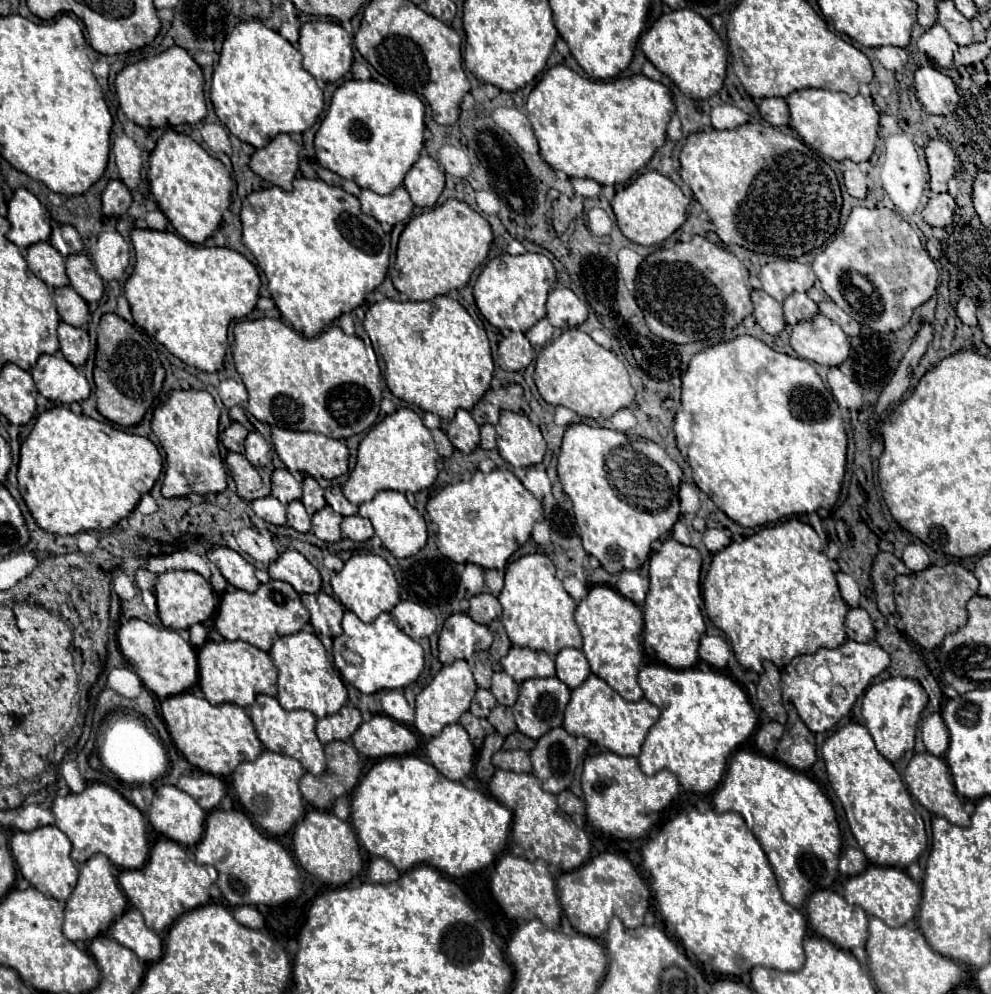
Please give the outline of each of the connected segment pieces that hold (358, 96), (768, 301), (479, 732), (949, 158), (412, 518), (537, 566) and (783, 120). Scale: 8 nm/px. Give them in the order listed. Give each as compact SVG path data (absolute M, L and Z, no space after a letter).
M375 80L343 82L315 134L315 154L323 168L381 196L393 194L423 148L425 104L415 96Z
M753 290L751 300L753 300L753 306L755 306L755 312L753 312L755 322L767 334L773 334L773 336L779 334L785 328L785 318L783 318L781 304L763 290Z
M465 712L465 714L461 716L459 724L469 732L471 740L475 740L475 738L483 740L485 736L489 736L489 734L495 732L495 728L493 728L487 720L483 720L483 718L475 718L471 712Z
M931 140L925 146L925 158L931 174L931 190L947 192L947 182L955 174L955 152L941 140Z
M383 490L373 500L359 506L359 512L367 516L375 528L375 534L381 538L383 546L395 556L395 558L407 558L417 554L425 542L427 542L427 524L425 518L407 502L405 494L395 490Z
M527 554L521 556L519 560L511 562L505 572L505 588L499 594L499 602L503 606L501 622L507 630L507 636L513 646L519 648L531 648L531 650L541 650L547 654L557 654L563 648L581 648L581 634L575 624L575 600L565 592L563 582L555 574L555 564L545 556L545 554Z
M763 98L759 106L759 114L763 120L767 120L771 126L787 126L791 122L791 114L787 108L785 98Z

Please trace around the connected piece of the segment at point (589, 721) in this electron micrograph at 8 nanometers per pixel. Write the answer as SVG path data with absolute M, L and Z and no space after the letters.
M591 674L579 688L571 690L571 700L565 708L563 728L571 736L585 736L591 742L609 748L619 756L639 756L649 728L657 722L659 708L647 702L627 702L605 680Z

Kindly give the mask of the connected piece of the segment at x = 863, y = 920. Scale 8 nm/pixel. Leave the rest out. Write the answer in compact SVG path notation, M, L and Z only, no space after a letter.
M817 890L809 896L807 916L811 928L843 950L865 946L869 938L867 914L851 906L833 890Z

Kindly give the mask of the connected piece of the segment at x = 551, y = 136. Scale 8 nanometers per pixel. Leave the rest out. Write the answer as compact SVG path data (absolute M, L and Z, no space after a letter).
M553 66L527 98L527 118L539 142L545 162L569 178L591 178L603 184L625 184L641 168L647 166L657 148L665 144L665 128L675 112L669 90L643 74L615 78L609 82L593 82L567 66Z

